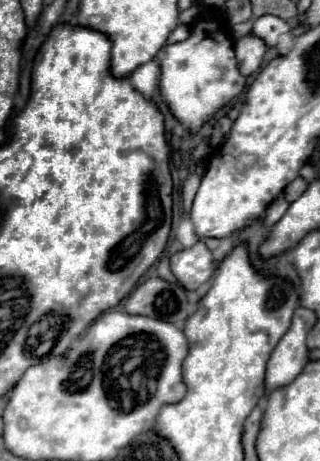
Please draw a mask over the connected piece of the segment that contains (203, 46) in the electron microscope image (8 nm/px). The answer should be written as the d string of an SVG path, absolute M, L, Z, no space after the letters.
M218 19L200 21L186 41L164 45L154 61L160 65L160 93L168 103L172 115L196 135L206 121L210 121L226 103L240 95L246 87L246 79L238 71L234 43L228 37L226 25Z

